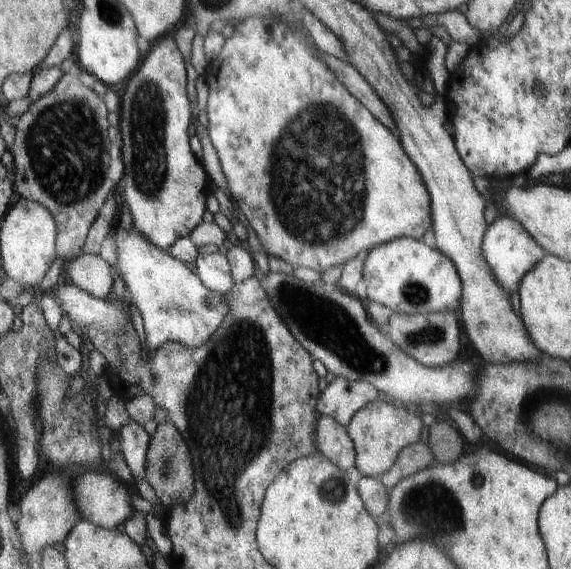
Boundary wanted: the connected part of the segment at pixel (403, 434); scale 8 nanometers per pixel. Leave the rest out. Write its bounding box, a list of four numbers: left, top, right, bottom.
[349,398,424,478]

